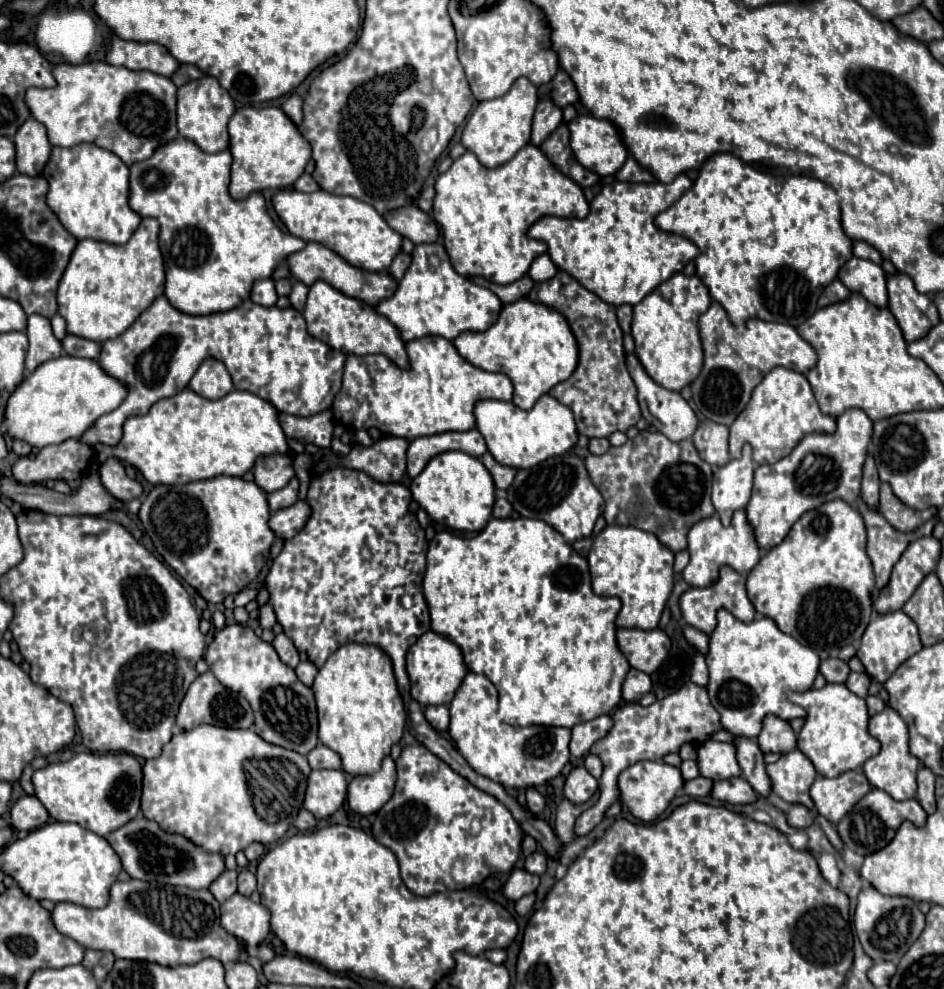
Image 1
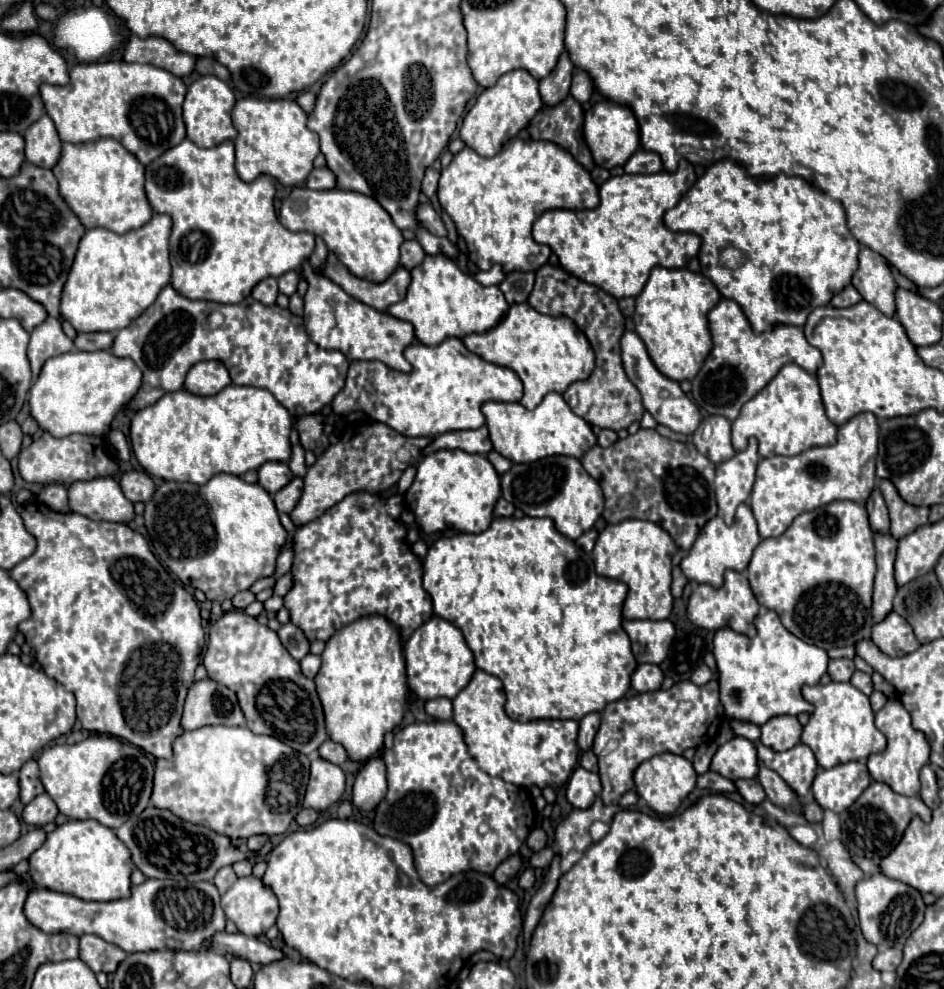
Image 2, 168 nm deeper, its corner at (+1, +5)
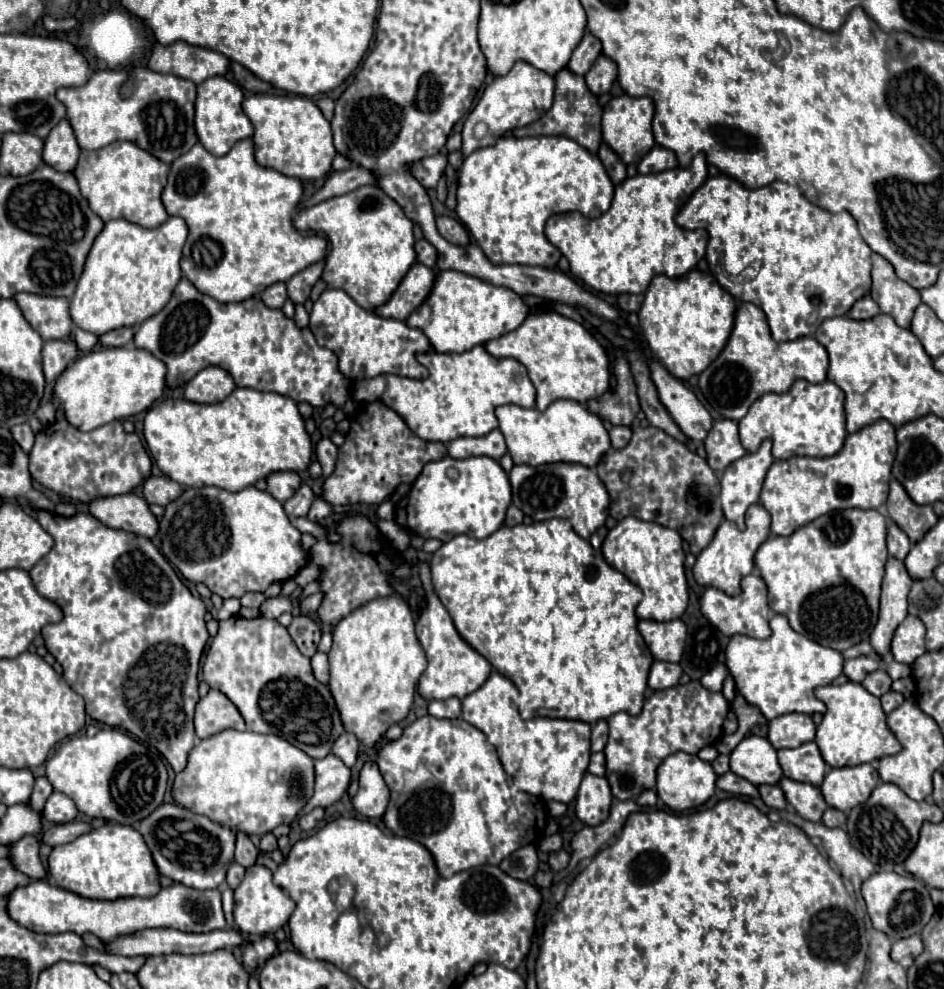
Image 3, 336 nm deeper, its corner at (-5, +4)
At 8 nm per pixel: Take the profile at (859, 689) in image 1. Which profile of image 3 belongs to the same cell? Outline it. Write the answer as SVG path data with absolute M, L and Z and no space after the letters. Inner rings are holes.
M878 669L874 673L870 673L864 681L862 681L864 689L870 691L874 697L882 697L884 693L888 693L892 689L892 679L884 669Z

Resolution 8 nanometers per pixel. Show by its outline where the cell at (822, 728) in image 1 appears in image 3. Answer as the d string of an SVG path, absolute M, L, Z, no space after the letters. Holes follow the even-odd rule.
M850 681L844 685L824 685L816 689L816 697L826 703L828 711L818 725L814 743L830 767L854 767L902 751L900 741L886 725L880 699L870 695L860 683Z

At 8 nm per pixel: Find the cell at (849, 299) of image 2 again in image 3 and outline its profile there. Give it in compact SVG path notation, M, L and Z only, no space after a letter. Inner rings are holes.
M862 297L848 313L850 319L872 319L880 313L878 305L872 301L872 297Z

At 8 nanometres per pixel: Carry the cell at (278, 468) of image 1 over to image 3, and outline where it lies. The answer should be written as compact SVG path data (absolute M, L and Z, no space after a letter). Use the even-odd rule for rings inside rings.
M278 471L268 477L268 493L280 503L288 501L300 487L300 477L294 471Z

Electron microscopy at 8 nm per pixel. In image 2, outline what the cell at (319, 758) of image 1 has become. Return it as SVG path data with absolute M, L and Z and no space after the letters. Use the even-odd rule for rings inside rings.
M326 740L318 748L318 754L320 754L320 758L324 758L324 760L328 760L332 764L342 764L346 760L346 750L340 744L332 742L332 740Z

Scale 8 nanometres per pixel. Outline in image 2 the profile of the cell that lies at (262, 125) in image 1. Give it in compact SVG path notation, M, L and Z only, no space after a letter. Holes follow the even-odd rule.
M242 98L236 102L236 106L232 110L232 122L238 132L236 172L244 182L252 182L262 174L276 178L284 186L298 186L300 182L306 180L306 176L312 170L312 162L314 162L316 154L320 152L320 144L318 144L318 134L308 130L308 126L306 126L306 112L294 100Z

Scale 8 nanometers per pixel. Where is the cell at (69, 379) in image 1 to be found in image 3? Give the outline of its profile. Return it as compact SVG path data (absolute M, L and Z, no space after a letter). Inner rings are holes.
M128 345L96 349L74 361L54 387L54 395L60 407L66 411L66 419L80 431L92 431L114 419L126 419L152 407L152 403L164 393L166 365L150 351Z

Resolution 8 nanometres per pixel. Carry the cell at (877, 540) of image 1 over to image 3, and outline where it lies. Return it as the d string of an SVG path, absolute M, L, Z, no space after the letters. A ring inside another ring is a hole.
M890 557L886 563L886 575L882 581L882 597L880 597L880 617L870 635L872 651L884 659L890 653L890 643L896 627L908 615L908 591L912 585L912 577L908 575L902 561Z

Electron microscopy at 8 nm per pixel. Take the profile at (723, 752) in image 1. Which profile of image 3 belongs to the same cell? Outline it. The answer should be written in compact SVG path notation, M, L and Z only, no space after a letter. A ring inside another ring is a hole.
M750 735L736 745L736 749L730 755L730 769L754 785L778 785L782 779L782 767L776 759L776 749L766 737L756 735Z

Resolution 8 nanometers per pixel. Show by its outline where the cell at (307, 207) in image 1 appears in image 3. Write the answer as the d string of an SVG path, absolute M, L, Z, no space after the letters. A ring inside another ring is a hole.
M364 185L308 207L296 215L294 225L302 231L324 233L330 239L332 251L326 257L322 281L328 289L342 289L344 283L352 283L352 299L366 311L388 303L408 269L416 263L412 221L378 185Z

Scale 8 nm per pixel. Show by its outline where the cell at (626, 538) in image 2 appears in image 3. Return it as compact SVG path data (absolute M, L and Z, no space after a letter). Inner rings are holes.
M624 517L604 539L602 553L612 567L642 589L644 599L636 609L640 619L670 621L682 617L688 607L688 583L684 573L682 537L676 529L666 529L636 517Z

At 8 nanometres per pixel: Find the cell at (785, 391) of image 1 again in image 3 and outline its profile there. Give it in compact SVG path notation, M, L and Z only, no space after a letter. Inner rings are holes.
M796 381L788 393L766 393L754 401L746 417L740 419L740 441L746 451L758 451L764 439L772 439L772 453L776 459L790 457L832 457L836 455L844 439L844 391L832 381L812 385L808 381Z

